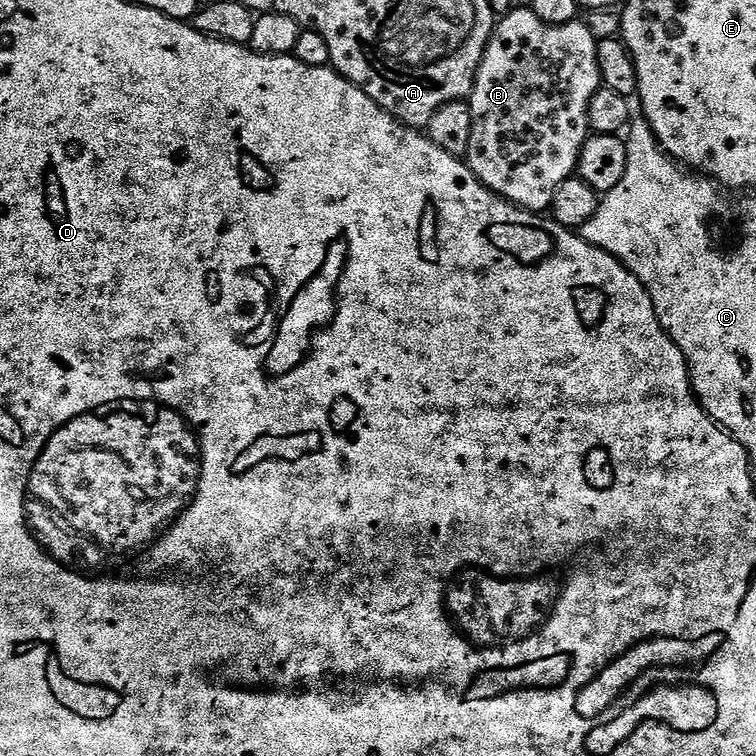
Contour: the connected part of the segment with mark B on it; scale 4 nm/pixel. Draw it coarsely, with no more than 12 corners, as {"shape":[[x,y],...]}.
{"shape":[[517,6],[470,97],[467,166],[544,214],[602,86],[597,33]]}

